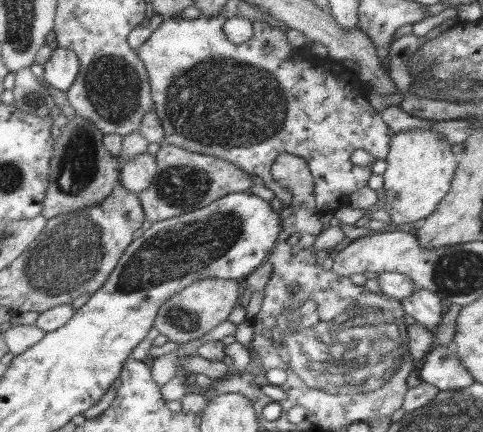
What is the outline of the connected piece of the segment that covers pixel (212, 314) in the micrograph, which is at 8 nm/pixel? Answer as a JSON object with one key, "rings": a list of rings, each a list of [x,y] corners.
{"rings":[[[205,279],[164,304],[156,319],[156,328],[171,341],[179,344],[199,340],[229,320],[235,306],[240,304],[244,283],[241,280]]]}

